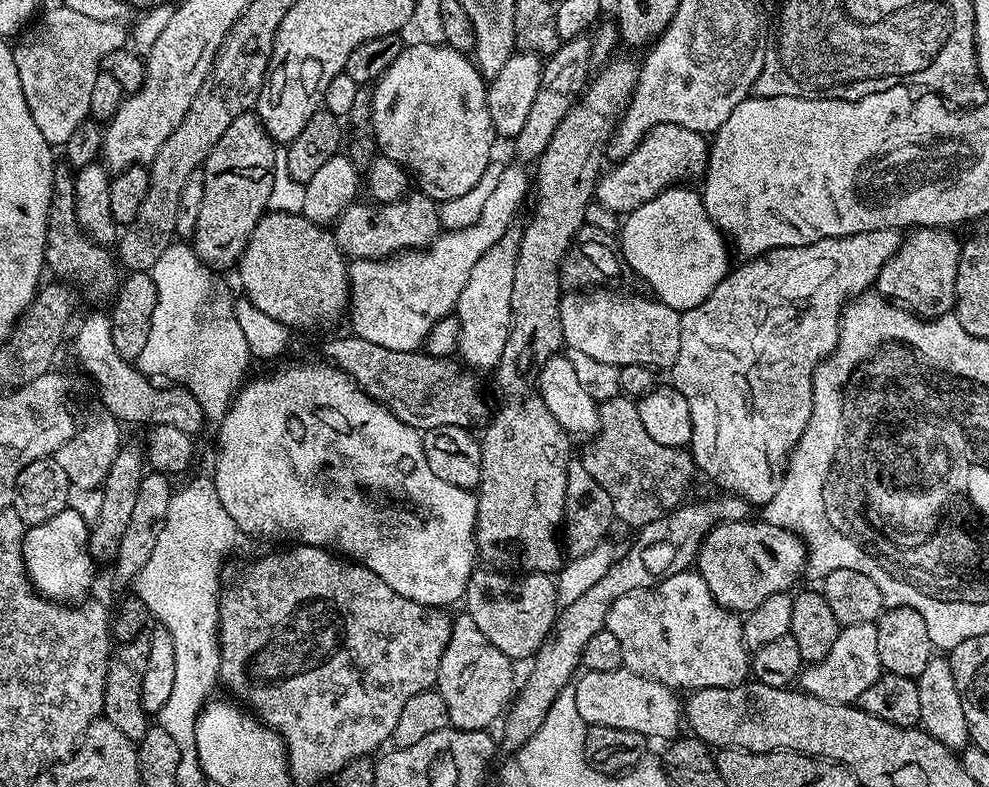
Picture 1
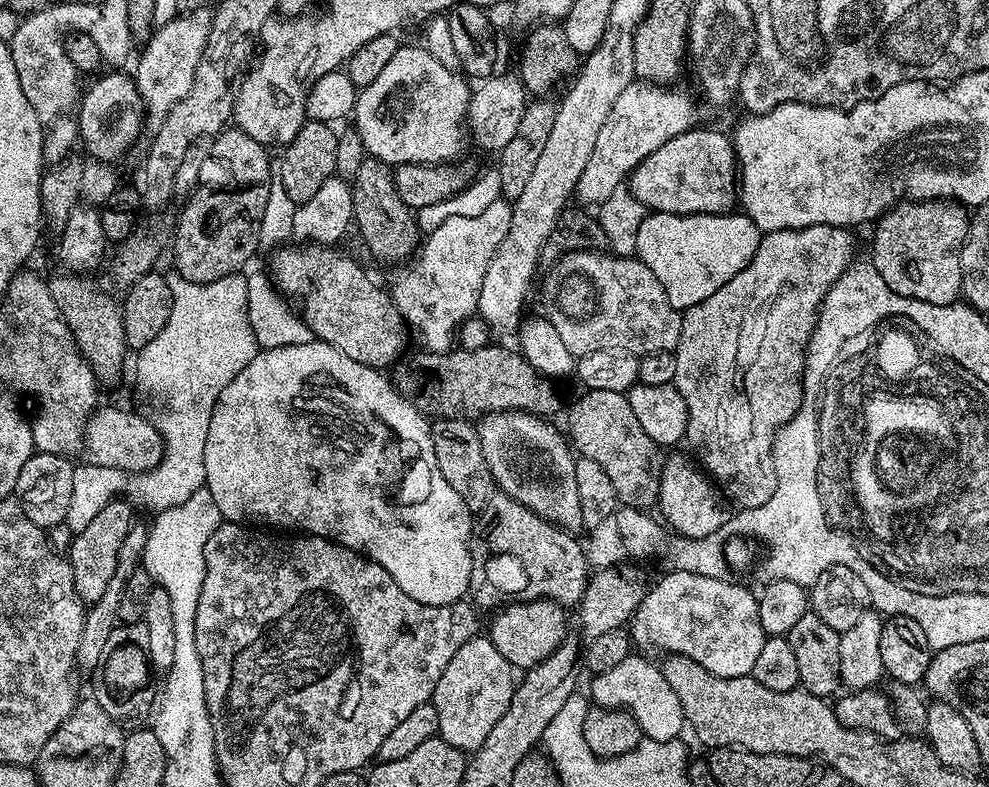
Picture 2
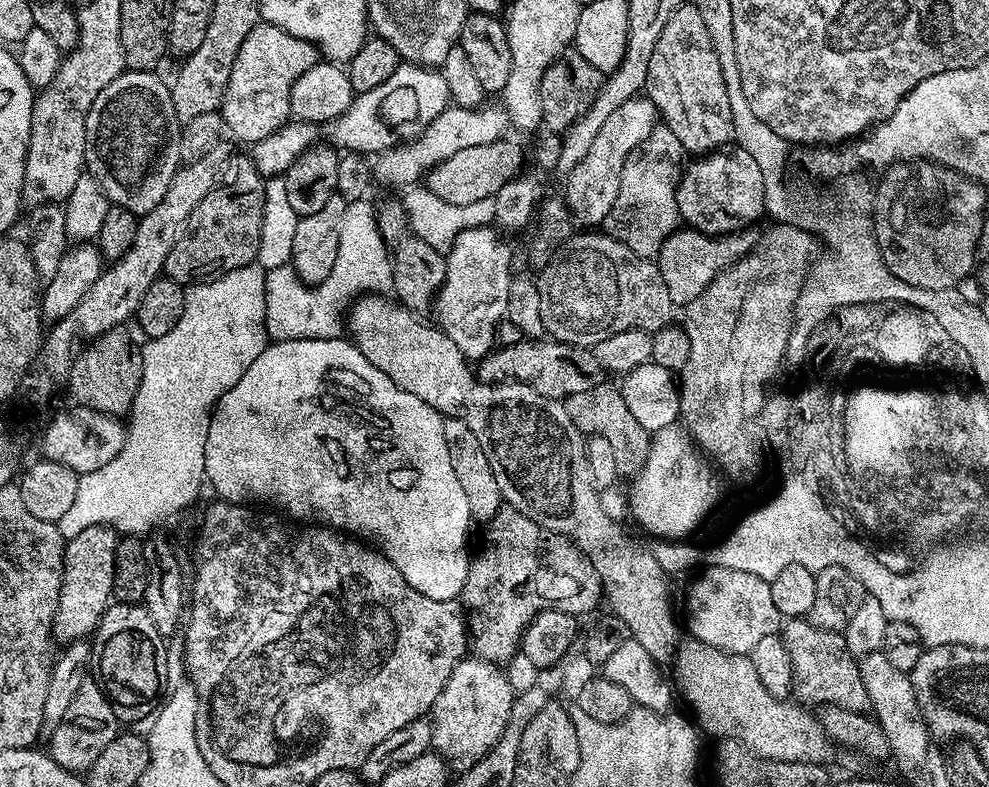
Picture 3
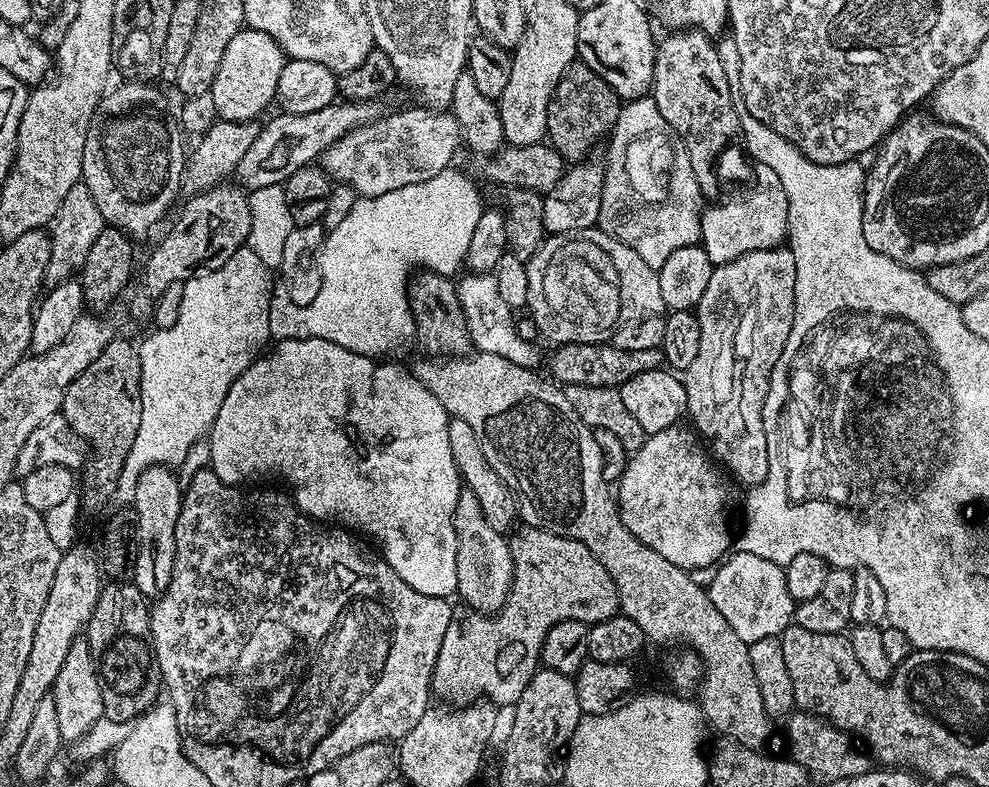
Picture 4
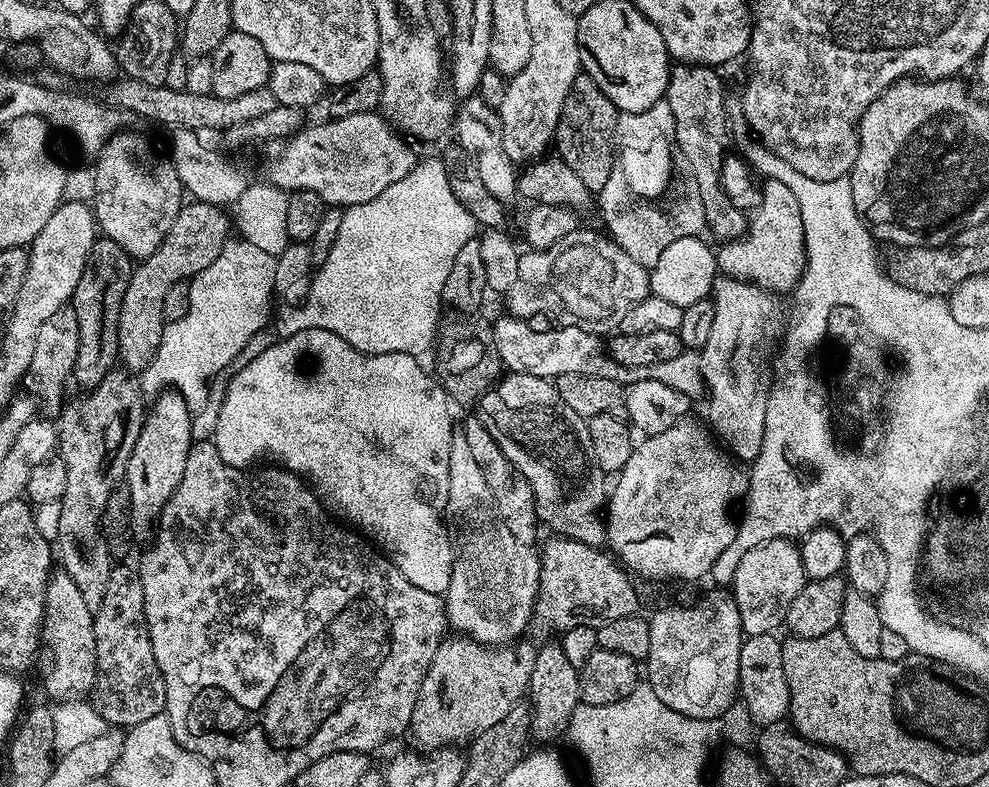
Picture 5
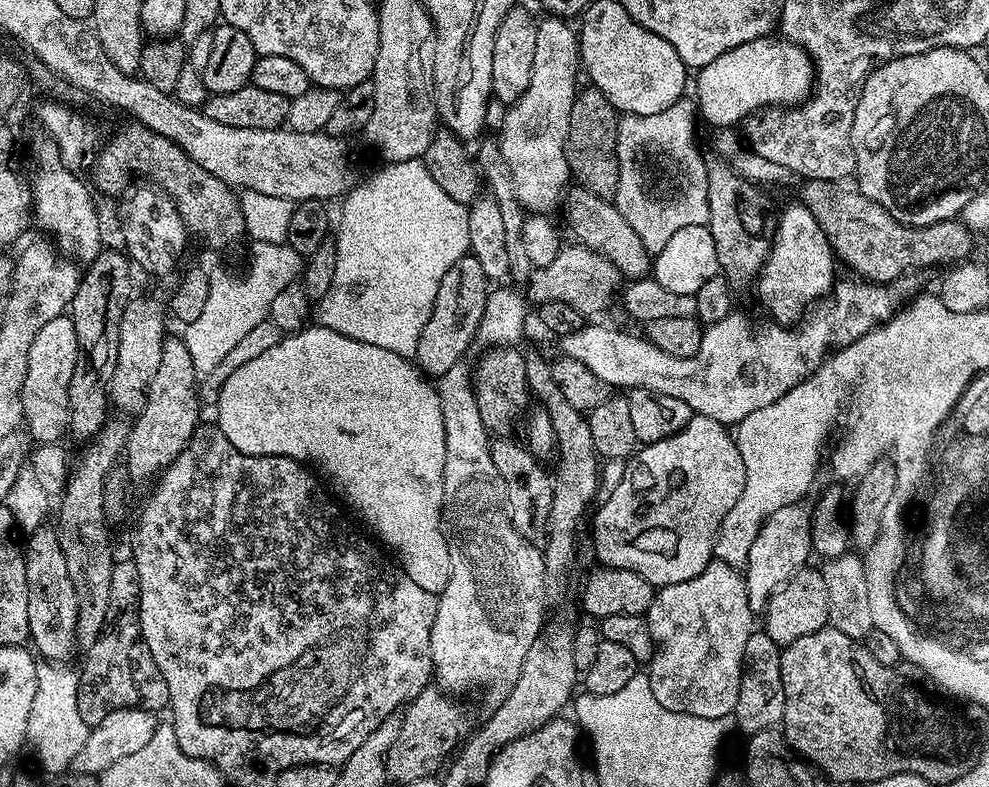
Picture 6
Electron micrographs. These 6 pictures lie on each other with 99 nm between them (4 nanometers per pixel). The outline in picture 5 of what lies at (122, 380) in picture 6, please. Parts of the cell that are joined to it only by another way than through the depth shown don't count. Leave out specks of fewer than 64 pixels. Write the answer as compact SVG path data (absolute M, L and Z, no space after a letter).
M185 203L181 207L178 218L174 218L174 226L170 226L162 246L158 246L158 250L154 250L154 254L150 254L133 267L132 277L126 286L126 294L122 297L122 310L118 314L118 346L120 347L118 360L127 371L133 374L143 373L144 367L154 358L154 354L162 342L166 323L164 318L166 294L170 294L170 290L175 284L191 281L193 276L206 270L206 266L210 266L210 262L214 262L214 258L218 258L218 254L222 254L222 246L230 238L230 232L228 232L230 216L229 213L227 216L224 212L227 211L215 204Z

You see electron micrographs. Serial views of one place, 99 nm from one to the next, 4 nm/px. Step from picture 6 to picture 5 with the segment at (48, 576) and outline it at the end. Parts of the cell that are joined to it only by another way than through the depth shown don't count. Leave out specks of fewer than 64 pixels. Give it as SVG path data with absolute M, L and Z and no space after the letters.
M56 570L48 577L44 595L44 616L42 619L42 640L48 644L52 655L52 669L44 684L53 696L53 701L61 702L84 698L89 695L96 677L96 647L94 646L94 610L86 606L74 578L62 570Z

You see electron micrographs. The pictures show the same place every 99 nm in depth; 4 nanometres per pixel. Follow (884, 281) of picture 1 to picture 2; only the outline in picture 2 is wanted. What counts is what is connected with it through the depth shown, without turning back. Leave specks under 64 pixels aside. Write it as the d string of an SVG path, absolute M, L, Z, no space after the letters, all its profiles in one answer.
M901 200L890 211L885 212L879 220L875 221L874 229L876 228L876 233L872 236L870 263L878 270L878 274L882 274L882 278L886 281L886 286L890 286L890 290L894 290L894 294L905 296L906 298L914 298L918 302L930 302L934 306L957 303L962 296L962 246L968 237L969 223L969 209L963 204L956 203L955 200Z

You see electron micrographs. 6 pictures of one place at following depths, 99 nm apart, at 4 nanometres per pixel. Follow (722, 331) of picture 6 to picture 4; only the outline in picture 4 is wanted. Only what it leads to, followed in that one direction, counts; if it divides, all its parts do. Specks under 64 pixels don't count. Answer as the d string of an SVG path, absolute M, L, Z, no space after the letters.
M478 272L461 275L456 285L458 302L462 306L462 314L466 318L468 336L472 339L472 348L477 352L498 354L498 358L506 358L523 368L535 369L540 360L540 344L526 341L518 334L513 309L498 294L498 282L495 275Z

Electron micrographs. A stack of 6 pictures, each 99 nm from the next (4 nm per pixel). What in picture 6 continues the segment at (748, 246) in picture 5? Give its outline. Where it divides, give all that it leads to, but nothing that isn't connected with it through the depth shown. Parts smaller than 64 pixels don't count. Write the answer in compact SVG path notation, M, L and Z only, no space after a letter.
M796 202L786 207L778 220L767 262L756 280L756 291L761 302L774 315L771 317L775 323L792 326L803 317L808 300L827 297L833 291L837 279L835 267L835 253L825 232L809 208Z

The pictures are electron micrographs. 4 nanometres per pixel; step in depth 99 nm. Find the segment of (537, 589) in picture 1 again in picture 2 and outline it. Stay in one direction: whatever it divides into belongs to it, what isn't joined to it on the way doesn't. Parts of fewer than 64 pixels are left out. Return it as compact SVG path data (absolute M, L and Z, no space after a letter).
M552 600L509 603L495 613L497 616L492 620L490 638L494 646L498 646L498 654L502 654L502 658L506 658L506 662L510 662L513 669L533 668L546 658L550 658L550 654L554 654L554 650L558 650L558 646L563 642L570 623L569 617L566 612L564 616L564 612L565 609Z

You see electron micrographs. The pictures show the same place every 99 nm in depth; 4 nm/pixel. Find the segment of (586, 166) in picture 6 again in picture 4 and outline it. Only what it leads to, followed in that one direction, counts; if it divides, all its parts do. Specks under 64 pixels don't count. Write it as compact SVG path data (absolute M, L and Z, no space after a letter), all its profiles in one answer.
M573 62L556 83L554 94L550 98L546 118L547 143L566 162L587 161L591 157L588 155L591 154L592 147L600 139L603 141L618 122L621 107L620 95L606 81L598 78L598 74L590 70L590 66Z

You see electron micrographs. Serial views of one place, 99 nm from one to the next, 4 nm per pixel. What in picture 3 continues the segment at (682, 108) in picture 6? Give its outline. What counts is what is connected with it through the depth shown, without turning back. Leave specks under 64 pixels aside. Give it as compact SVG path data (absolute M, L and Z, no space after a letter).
M663 126L653 128L651 134L629 154L622 166L618 198L614 198L610 214L606 214L603 231L638 255L659 257L666 238L672 236L682 224L676 201L676 185L680 182L684 159L686 160L686 153L682 142L674 138L672 131Z

